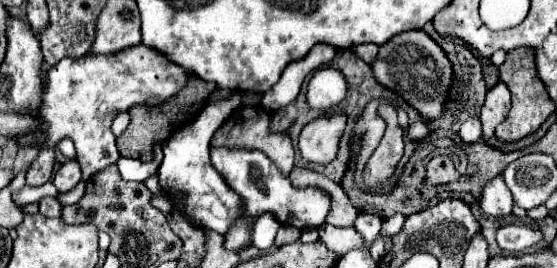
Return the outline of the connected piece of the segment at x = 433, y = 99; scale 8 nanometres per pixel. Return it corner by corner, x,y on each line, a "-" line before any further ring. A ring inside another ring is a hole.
411,30
395,36
379,48
379,56
373,64
375,78
403,96
423,118
439,118
443,112
443,98
451,86
451,62
445,52
423,30

